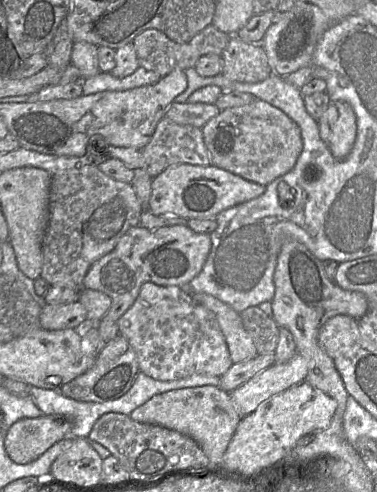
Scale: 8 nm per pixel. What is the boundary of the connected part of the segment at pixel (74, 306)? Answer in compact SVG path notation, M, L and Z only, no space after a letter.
M77 300L68 304L46 304L40 313L40 326L46 330L77 329L87 319L87 311Z

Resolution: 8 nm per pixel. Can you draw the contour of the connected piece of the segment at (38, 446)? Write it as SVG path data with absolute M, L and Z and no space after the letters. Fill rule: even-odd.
M58 416L21 419L7 431L4 448L14 463L26 465L58 441L71 437L71 429L71 422Z

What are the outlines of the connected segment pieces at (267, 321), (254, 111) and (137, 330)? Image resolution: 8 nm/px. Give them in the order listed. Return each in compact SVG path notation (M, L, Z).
M251 306L240 313L244 328L256 346L258 354L275 354L279 339L279 326L258 306Z
M260 99L220 111L201 130L212 165L264 186L292 170L303 150L299 126Z
M142 284L132 306L117 320L119 334L124 336L137 355L139 370L158 381L173 381L193 374L221 377L232 366L231 357L215 314L196 303L179 286Z

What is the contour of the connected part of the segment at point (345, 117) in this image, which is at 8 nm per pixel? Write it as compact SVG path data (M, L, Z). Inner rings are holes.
M331 100L317 123L320 137L332 155L338 160L345 159L352 151L357 136L357 119L351 105Z

